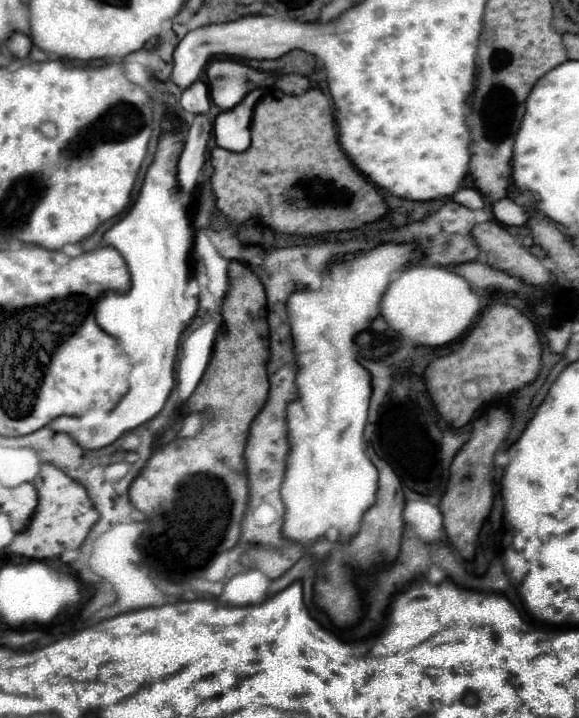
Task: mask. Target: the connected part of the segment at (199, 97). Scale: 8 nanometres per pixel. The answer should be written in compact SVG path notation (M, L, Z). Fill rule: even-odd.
M197 80L189 88L185 88L179 104L187 112L195 112L195 114L209 112L211 104L209 104L209 88L207 88L207 84L203 80Z

